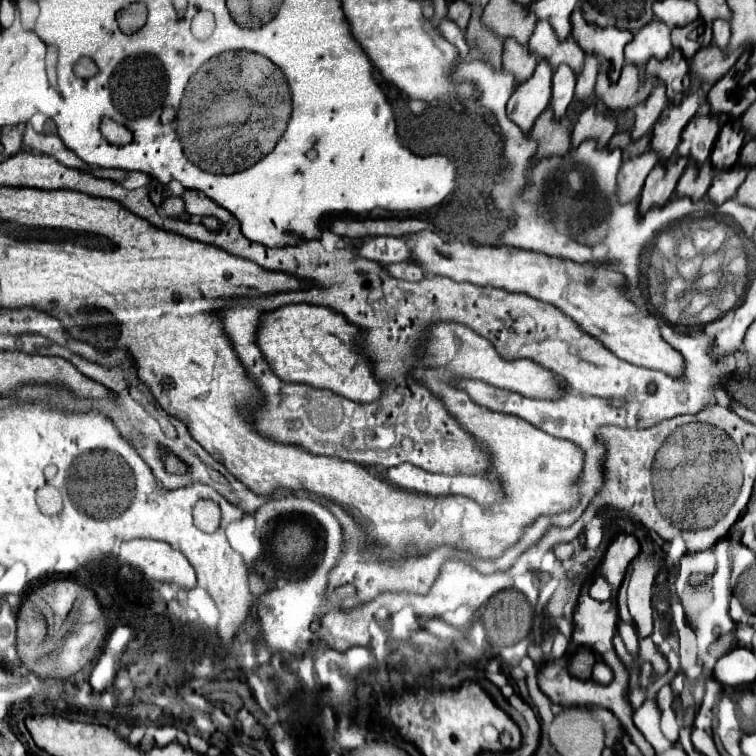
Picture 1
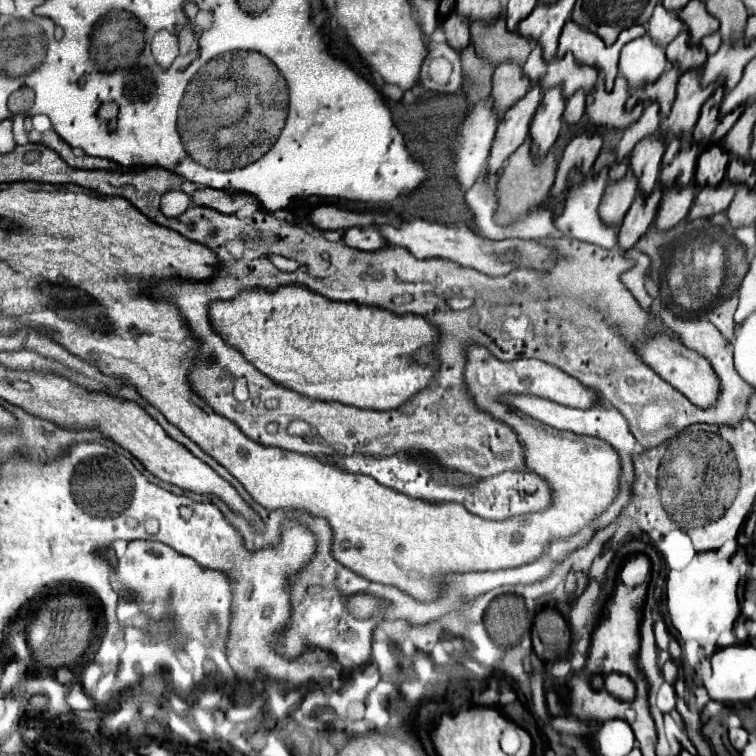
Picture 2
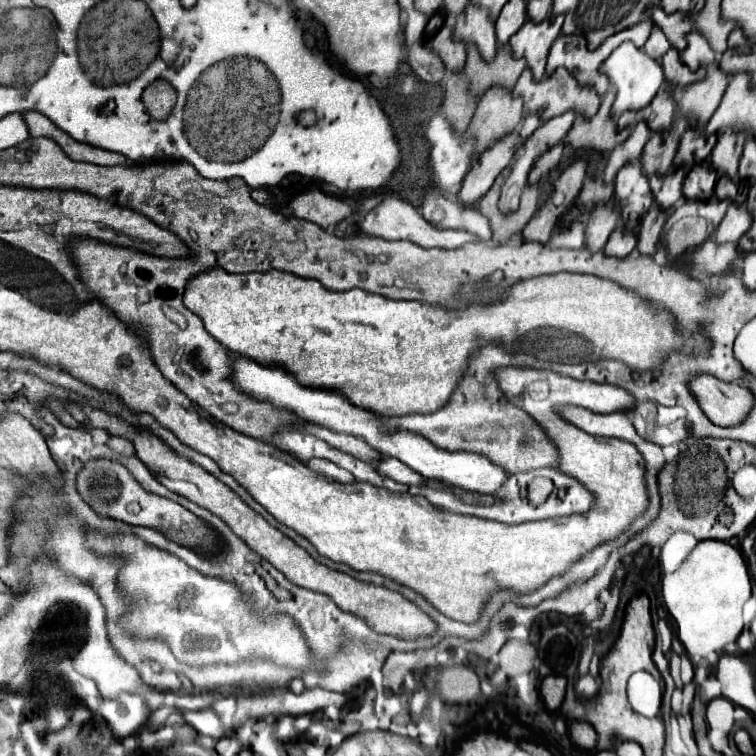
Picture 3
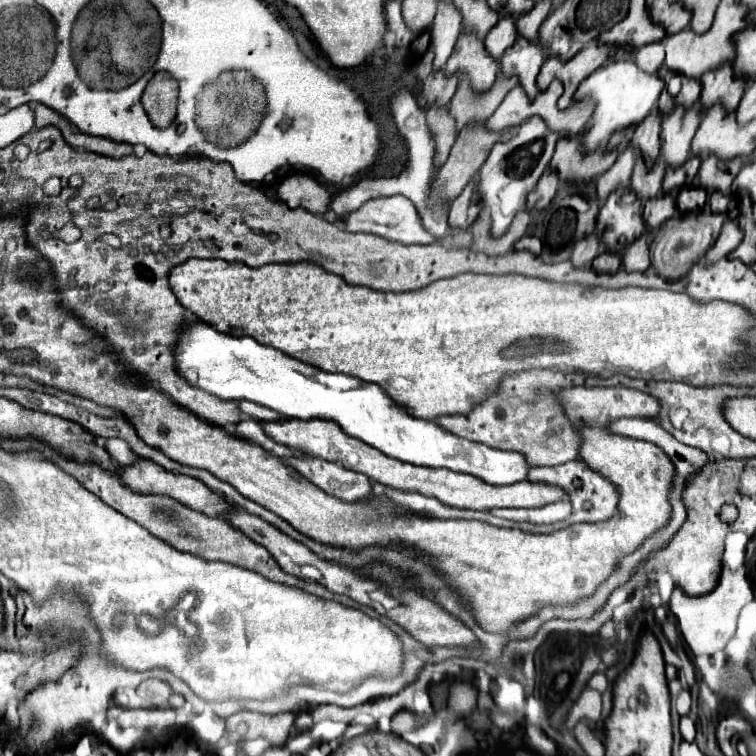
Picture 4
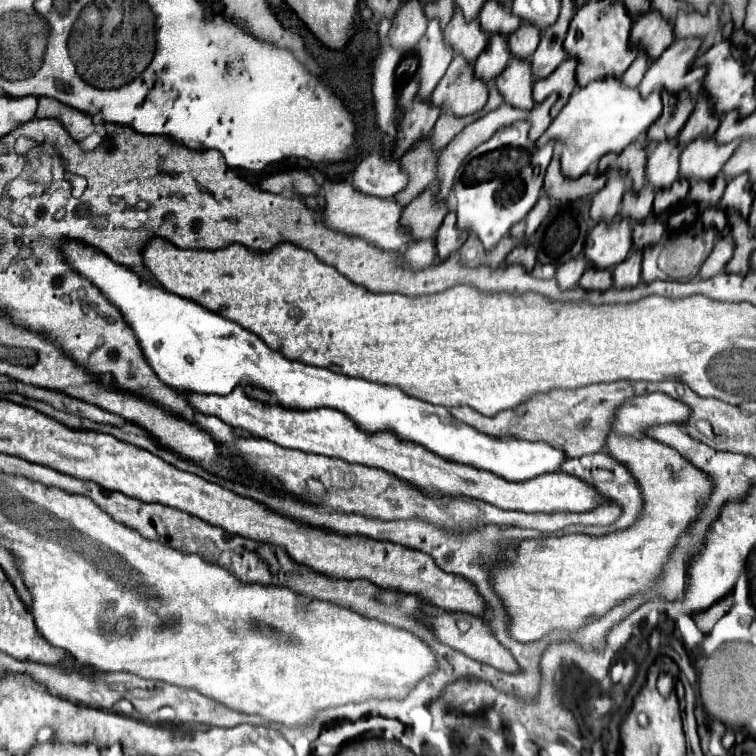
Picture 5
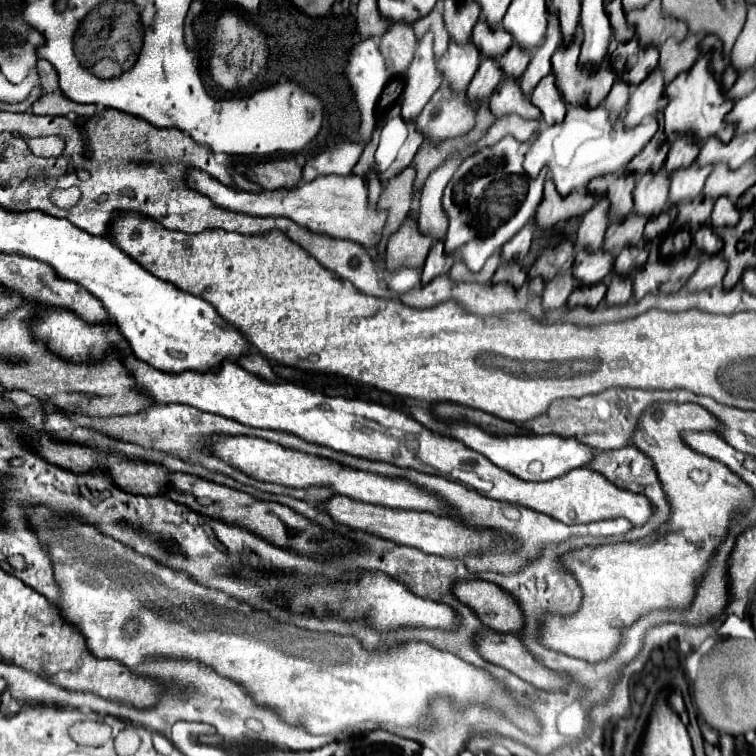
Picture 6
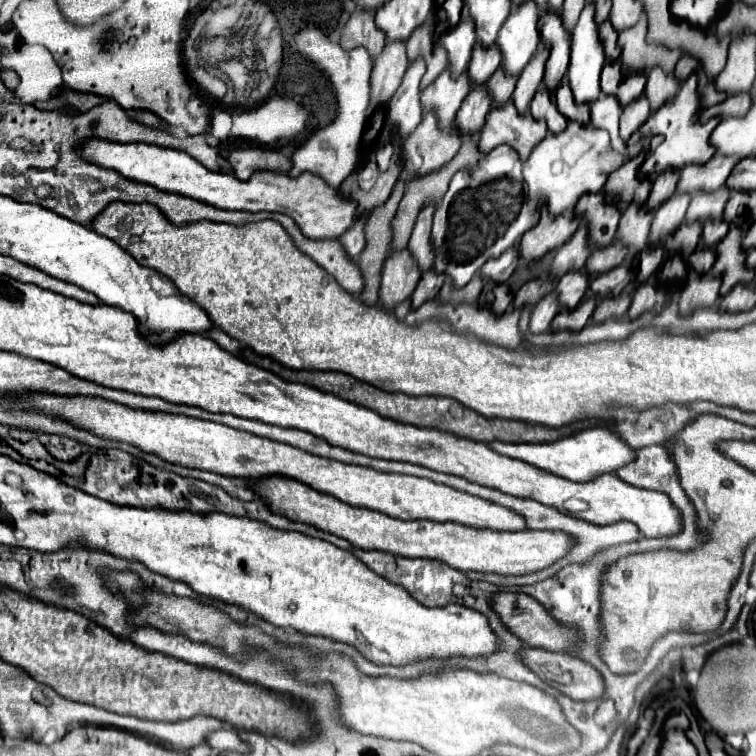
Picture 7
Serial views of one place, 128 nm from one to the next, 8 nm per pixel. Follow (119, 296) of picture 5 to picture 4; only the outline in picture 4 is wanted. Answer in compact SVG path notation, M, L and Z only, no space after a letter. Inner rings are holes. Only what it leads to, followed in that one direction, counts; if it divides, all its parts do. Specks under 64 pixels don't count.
M194 320L180 332L176 368L188 380L188 384L216 394L218 398L250 400L296 420L332 420L342 428L344 434L414 466L464 472L492 486L516 484L524 480L530 470L524 456L518 452L504 452L470 442L446 432L436 422L410 416L404 408L392 404L390 396L376 384L344 374L322 372L286 356L284 352L278 352L272 346L258 344L254 338L220 334L210 324L200 320Z

